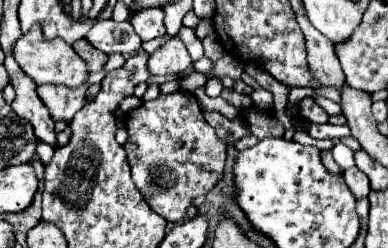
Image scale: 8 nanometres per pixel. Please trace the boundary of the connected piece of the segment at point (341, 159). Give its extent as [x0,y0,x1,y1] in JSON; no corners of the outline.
[333,143,353,171]

